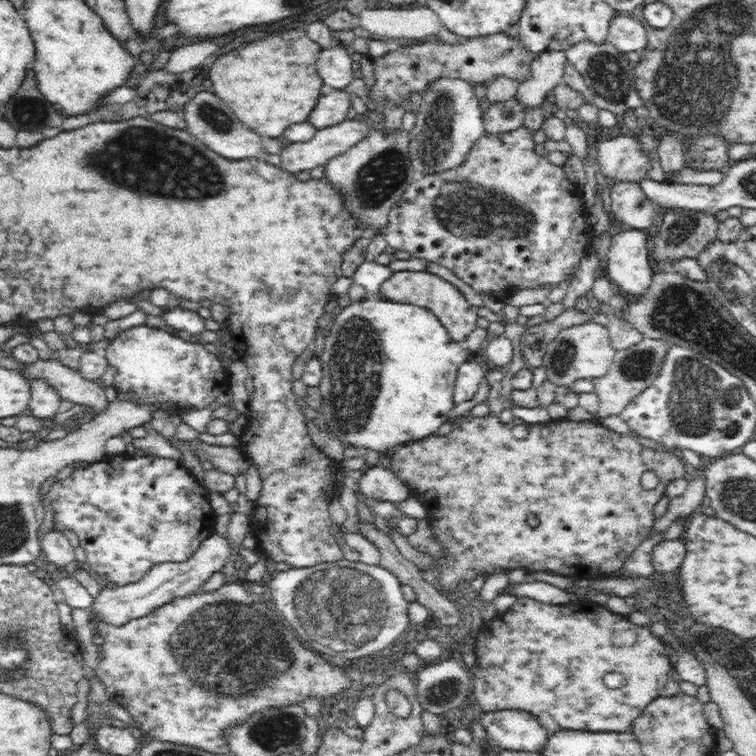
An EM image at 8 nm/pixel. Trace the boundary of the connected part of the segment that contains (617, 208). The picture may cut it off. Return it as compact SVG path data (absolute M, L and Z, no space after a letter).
M624 182L610 187L610 206L618 221L643 232L654 228L657 209L645 197L638 183Z

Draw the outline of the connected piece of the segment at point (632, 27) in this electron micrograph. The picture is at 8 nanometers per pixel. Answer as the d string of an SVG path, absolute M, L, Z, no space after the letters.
M622 13L614 20L606 41L614 44L622 53L642 53L649 46L647 30L640 21L626 17Z

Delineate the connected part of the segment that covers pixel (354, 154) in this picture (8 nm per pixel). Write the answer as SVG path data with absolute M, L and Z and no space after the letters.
M403 130L395 134L377 131L324 166L322 180L337 194L341 212L345 212L366 236L384 236L392 208L402 200L408 186L412 186L415 176L408 159L409 140L409 133Z

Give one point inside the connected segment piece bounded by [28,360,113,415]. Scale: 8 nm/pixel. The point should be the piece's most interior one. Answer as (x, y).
(72, 385)

